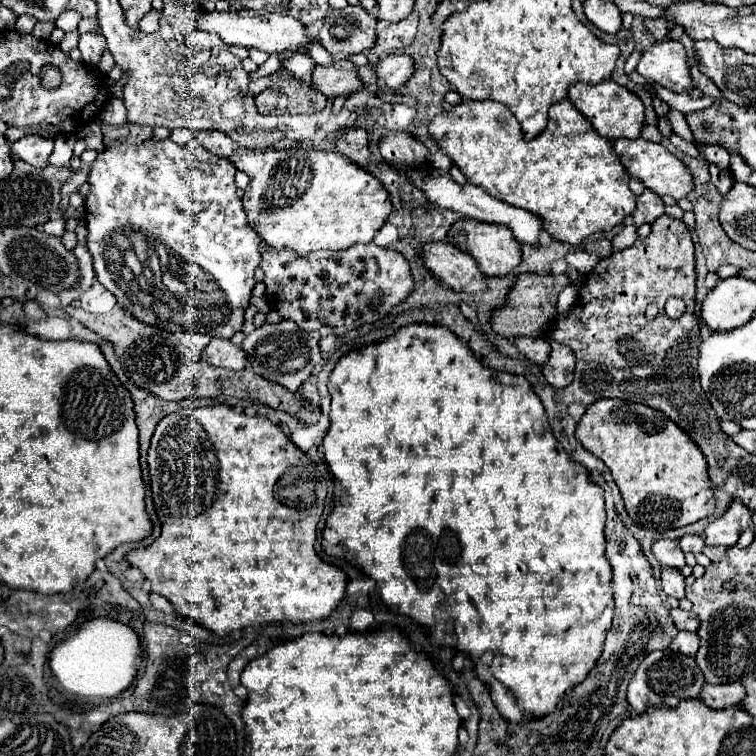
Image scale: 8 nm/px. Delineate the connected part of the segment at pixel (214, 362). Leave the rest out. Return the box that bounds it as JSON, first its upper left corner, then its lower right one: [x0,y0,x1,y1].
[203,338,247,370]

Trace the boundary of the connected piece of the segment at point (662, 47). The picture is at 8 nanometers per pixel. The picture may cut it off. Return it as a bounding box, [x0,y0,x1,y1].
[637,38,693,94]

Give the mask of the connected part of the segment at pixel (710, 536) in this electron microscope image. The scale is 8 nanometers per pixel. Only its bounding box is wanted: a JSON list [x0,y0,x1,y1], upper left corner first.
[705,500,751,546]

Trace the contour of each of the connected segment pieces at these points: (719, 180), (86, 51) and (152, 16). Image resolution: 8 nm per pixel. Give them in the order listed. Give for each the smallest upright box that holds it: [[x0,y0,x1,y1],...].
[[709,164,735,194],[79,32,106,65],[139,10,161,34]]

